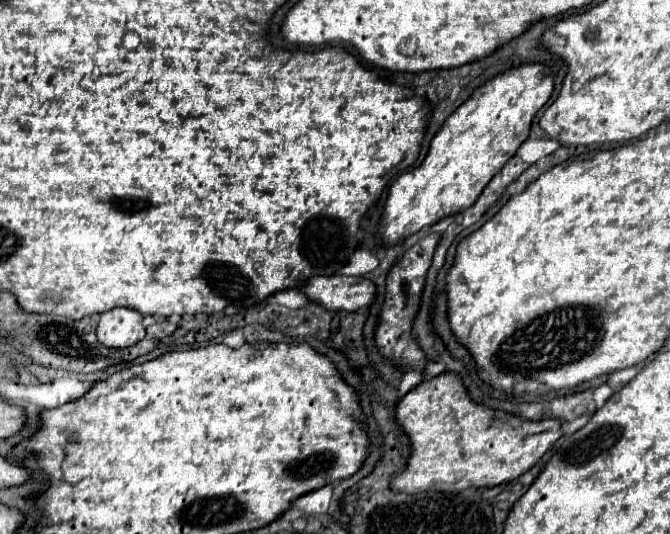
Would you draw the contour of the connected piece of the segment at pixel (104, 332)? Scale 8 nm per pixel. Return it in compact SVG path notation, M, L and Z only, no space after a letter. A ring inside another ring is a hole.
M113 308L101 314L95 336L111 348L127 348L145 336L143 316L129 308Z

